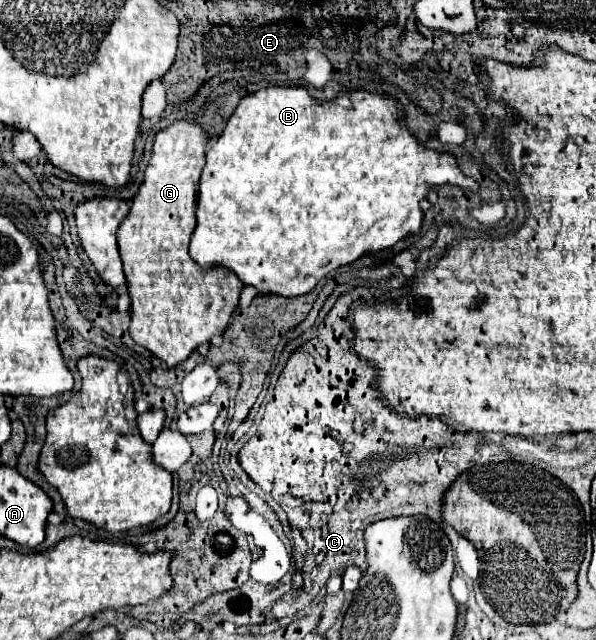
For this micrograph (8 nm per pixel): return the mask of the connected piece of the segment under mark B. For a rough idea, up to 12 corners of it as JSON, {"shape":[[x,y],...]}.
{"shape":[[243,97],[205,155],[191,257],[261,295],[477,191],[389,97]]}

